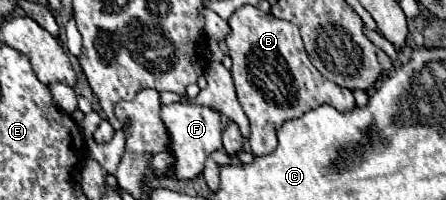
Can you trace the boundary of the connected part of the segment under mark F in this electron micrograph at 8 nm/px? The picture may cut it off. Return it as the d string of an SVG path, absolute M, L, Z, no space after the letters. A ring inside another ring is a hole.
M165 104L161 108L161 118L169 128L171 136L171 152L175 156L175 166L171 178L187 180L197 178L205 166L205 158L221 148L221 114L209 106L197 104Z

